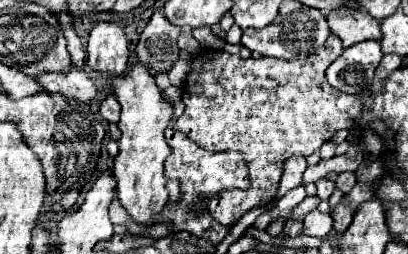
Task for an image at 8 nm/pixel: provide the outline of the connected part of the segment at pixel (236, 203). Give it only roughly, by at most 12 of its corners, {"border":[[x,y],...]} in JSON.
{"border":[[335,35],[301,61],[203,51],[173,129],[239,151],[249,189],[209,201],[233,225],[275,197],[283,161],[357,127],[329,87]]}

